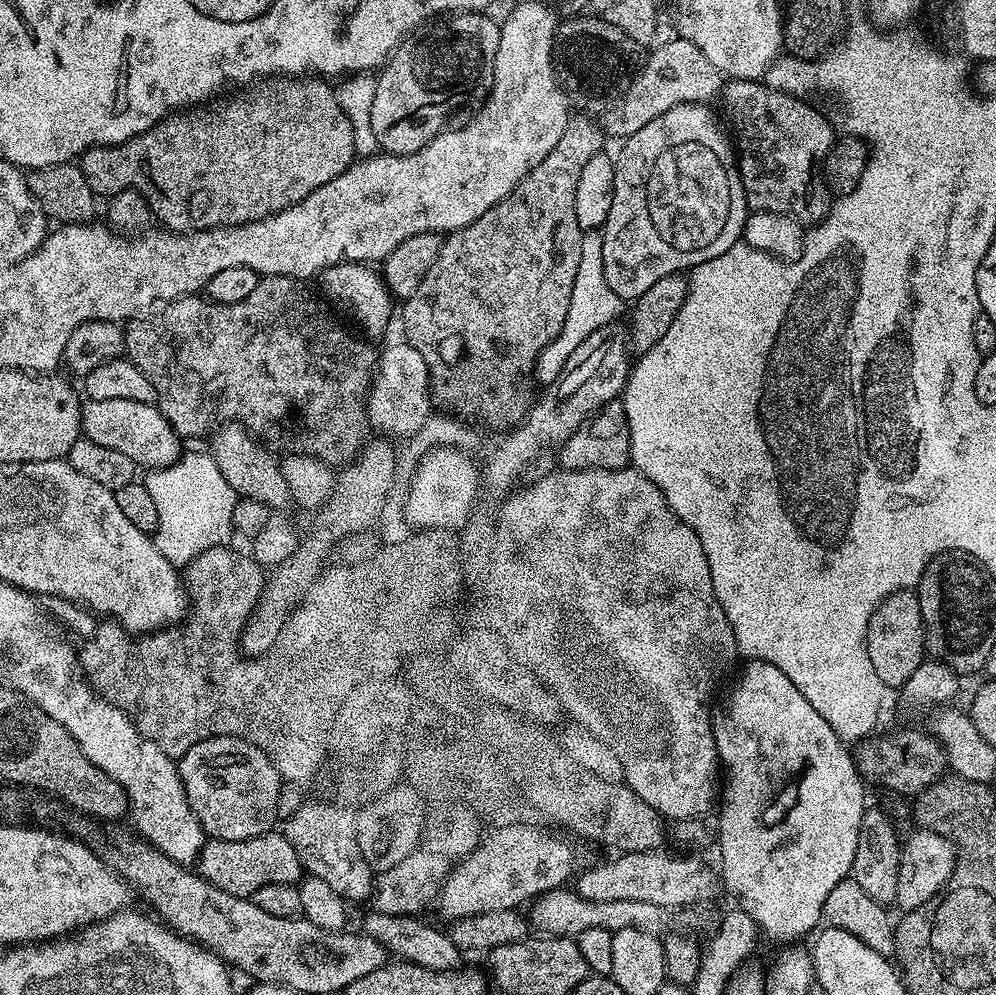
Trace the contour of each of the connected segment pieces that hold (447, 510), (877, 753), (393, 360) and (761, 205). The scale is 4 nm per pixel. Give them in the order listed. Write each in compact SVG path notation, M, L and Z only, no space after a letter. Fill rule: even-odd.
M437 446L423 453L420 465L412 476L408 497L404 500L404 516L417 529L459 529L471 514L482 491L482 472L467 455L455 446Z
M927 731L892 732L888 737L880 735L873 734L864 738L854 748L856 769L869 785L885 784L892 791L912 798L949 771L948 755Z
M406 342L392 344L379 353L372 386L368 390L368 422L377 433L388 438L412 436L424 429L428 417L433 415L432 381L428 378L426 358Z
M729 79L723 85L722 97L724 96L724 116L723 119L728 119L727 127L730 129L731 139L734 141L734 151L738 157L738 167L740 170L740 177L742 178L742 186L744 187L744 197L748 203L749 209L753 212L777 212L778 214L786 214L793 216L805 226L815 226L828 215L830 207L830 193L828 190L828 183L824 181L824 159L826 154L832 148L832 141L834 133L832 133L832 124L819 112L816 108L811 108L807 104L807 99L797 98L795 95L782 92L778 88L769 87L767 83L760 80L736 80Z

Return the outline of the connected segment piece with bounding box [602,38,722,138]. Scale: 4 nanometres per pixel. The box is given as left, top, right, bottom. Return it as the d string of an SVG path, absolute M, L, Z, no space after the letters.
M673 38L665 44L657 43L649 52L652 53L649 56L647 53L632 85L624 91L622 98L618 98L618 102L614 102L603 112L602 131L605 137L633 136L638 134L638 130L642 130L642 126L646 126L646 122L658 118L658 114L664 114L666 110L679 104L711 101L711 96L721 91L722 74L716 69L714 62L710 62L710 58L706 58L706 54L702 54L702 50L694 46L694 42Z

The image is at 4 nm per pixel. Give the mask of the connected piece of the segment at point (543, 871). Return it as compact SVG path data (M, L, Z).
M530 823L492 828L489 836L487 833L480 845L449 871L438 901L445 921L490 914L490 910L519 909L520 904L527 905L545 892L565 887L573 879L577 868L571 842L536 827L535 823Z

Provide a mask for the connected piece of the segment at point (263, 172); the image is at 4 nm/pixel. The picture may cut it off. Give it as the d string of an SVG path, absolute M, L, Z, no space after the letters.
M268 78L256 87L248 90L253 90L253 92L248 92L245 96L236 96L233 100L218 105L217 108L204 106L199 110L184 110L179 114L169 114L150 130L146 130L121 144L87 148L78 158L78 166L82 170L82 174L86 174L86 182L90 182L90 186L97 197L107 198L127 188L133 188L135 192L140 192L148 204L149 213L155 219L157 216L164 223L161 225L170 232L200 232L203 228L221 228L224 224L249 224L255 220L272 216L276 212L281 212L298 202L302 202L302 198L306 198L306 194L314 194L314 190L318 190L318 186L326 186L326 182L338 178L338 174L342 174L354 163L358 153L354 146L354 130L350 126L350 118L346 118L333 85L327 79Z

